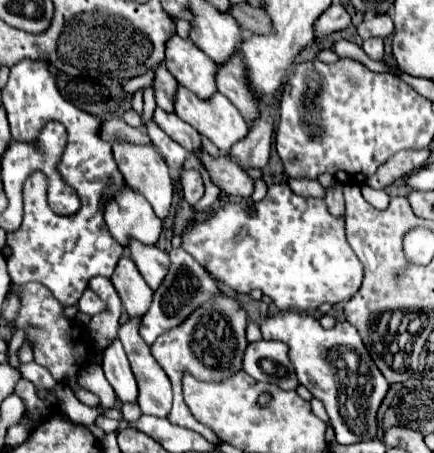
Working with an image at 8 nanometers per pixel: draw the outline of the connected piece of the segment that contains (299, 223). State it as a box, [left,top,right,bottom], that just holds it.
[182,184,364,312]

